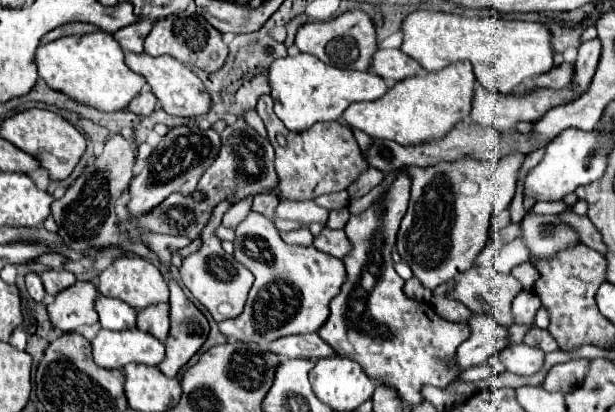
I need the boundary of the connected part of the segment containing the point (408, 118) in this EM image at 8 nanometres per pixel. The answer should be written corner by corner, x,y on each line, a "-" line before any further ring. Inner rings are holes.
461,60
437,72
405,78
379,100
351,104
343,116
351,128
359,128
373,138
389,138
401,144
431,142
449,134
453,126
457,126
471,114
475,82
473,64

